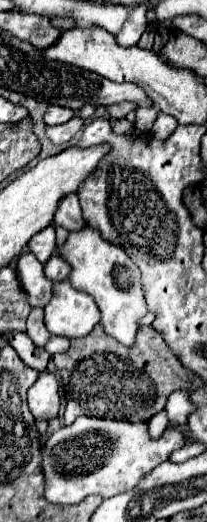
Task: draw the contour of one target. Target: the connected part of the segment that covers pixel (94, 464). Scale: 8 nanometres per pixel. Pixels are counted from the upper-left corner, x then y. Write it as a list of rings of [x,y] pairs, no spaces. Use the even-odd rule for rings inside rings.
[[[78,416],[74,424],[62,426],[54,432],[46,444],[42,446],[42,472],[44,472],[44,496],[50,504],[66,506],[78,504],[90,494],[100,494],[110,498],[114,494],[130,490],[130,486],[138,484],[144,474],[148,474],[154,466],[166,462],[174,450],[180,450],[186,444],[186,436],[178,426],[168,426],[160,438],[150,438],[148,422],[126,422],[126,420],[104,420],[104,418],[90,418]]]

